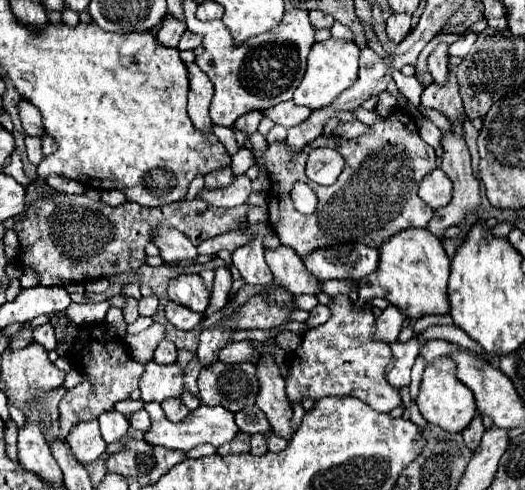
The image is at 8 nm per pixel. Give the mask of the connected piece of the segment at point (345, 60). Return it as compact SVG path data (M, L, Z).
M338 38L316 42L308 54L306 74L294 92L294 102L312 110L332 104L346 88L350 88L358 80L358 54L360 48L356 46L356 42L346 42Z

